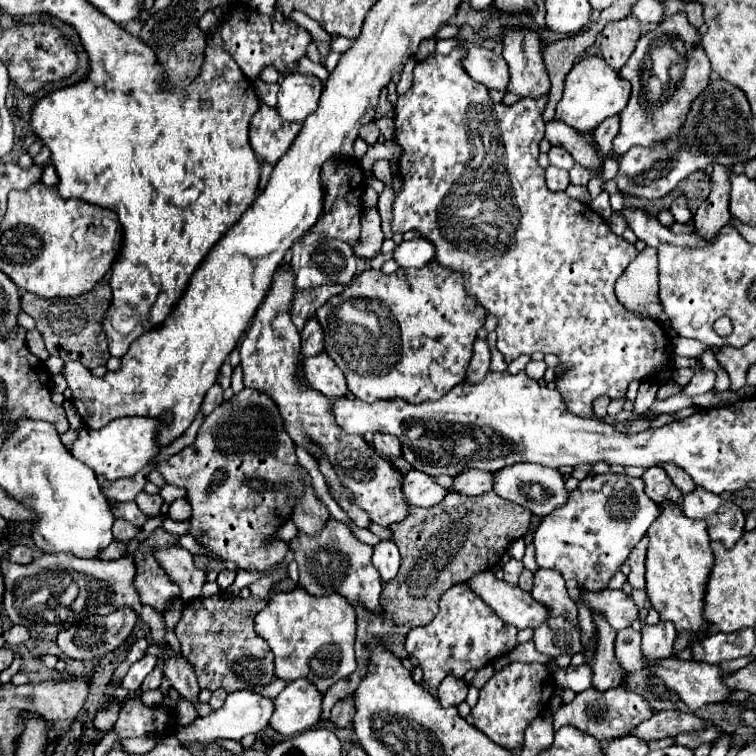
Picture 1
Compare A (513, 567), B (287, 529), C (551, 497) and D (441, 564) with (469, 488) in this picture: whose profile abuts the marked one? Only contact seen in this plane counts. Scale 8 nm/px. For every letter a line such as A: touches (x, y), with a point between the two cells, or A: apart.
A: apart
B: apart
C: touches (491, 481)
D: touches (470, 495)

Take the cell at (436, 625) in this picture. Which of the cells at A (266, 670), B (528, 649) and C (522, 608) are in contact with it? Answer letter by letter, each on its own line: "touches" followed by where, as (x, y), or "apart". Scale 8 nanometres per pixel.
A: apart
B: touches (512, 649)
C: touches (491, 607)

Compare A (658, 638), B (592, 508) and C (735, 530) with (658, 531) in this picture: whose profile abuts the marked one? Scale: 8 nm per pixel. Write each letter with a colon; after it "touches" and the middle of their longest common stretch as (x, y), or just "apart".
A: touches (672, 623)
B: touches (654, 520)
C: touches (695, 518)

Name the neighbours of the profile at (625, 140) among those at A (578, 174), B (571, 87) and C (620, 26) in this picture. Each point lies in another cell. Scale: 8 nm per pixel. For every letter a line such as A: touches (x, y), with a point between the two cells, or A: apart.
A: apart
B: touches (629, 93)
C: touches (626, 60)

